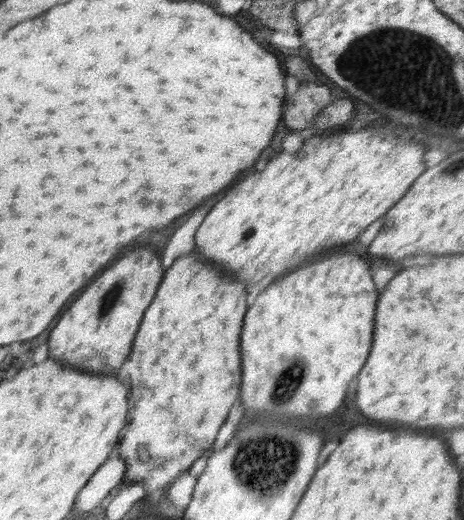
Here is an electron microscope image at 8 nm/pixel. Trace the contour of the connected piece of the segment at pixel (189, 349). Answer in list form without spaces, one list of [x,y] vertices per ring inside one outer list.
[[[192,251],[190,255],[188,253],[179,257],[170,267],[165,271],[162,281],[158,286],[158,291],[154,296],[154,299],[150,302],[150,305],[145,309],[143,320],[139,325],[136,337],[133,341],[131,352],[128,354],[126,361],[119,369],[117,378],[129,389],[128,403],[130,403],[130,409],[128,409],[127,419],[130,420],[130,424],[122,432],[122,436],[118,441],[117,450],[118,455],[125,461],[126,471],[124,472],[123,481],[121,484],[129,483],[129,481],[135,481],[136,483],[144,483],[146,486],[144,499],[156,498],[160,493],[168,491],[169,487],[173,484],[175,479],[178,479],[179,475],[186,472],[188,468],[192,467],[192,464],[198,460],[203,460],[210,452],[211,445],[216,441],[218,431],[224,425],[228,413],[234,402],[239,397],[240,384],[242,381],[242,364],[240,353],[240,338],[242,333],[243,321],[245,313],[248,308],[246,303],[247,298],[246,283],[235,279],[233,275],[227,275],[227,271],[221,271],[217,265],[201,259],[197,255],[197,251]]]

